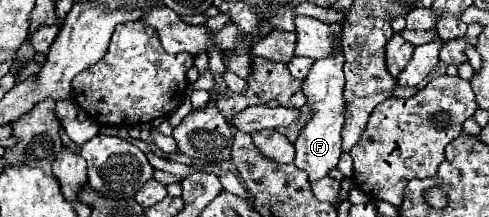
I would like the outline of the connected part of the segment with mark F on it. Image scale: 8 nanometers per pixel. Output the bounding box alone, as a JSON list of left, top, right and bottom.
[294,51,344,181]

